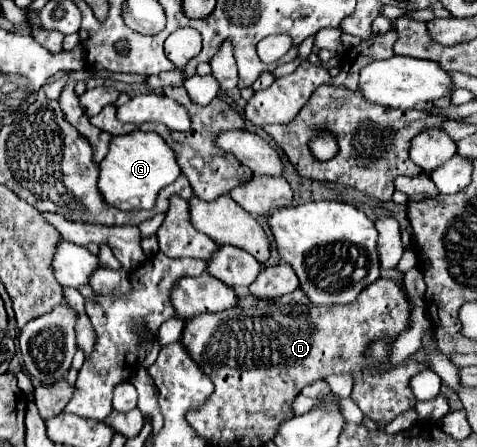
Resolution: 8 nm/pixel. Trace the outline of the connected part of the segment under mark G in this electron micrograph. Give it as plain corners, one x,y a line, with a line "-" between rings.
134,129
128,135
112,137
108,153
98,167
100,167
98,191
102,191
102,197
108,205
122,211
152,209
158,191
174,183
176,177
180,175
174,151
166,145
166,141
156,133
144,133
140,129

